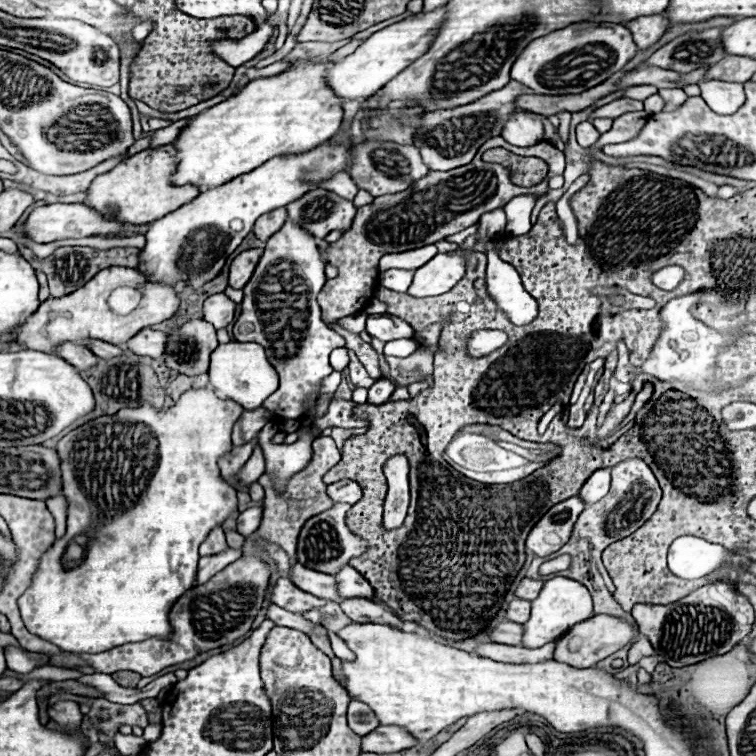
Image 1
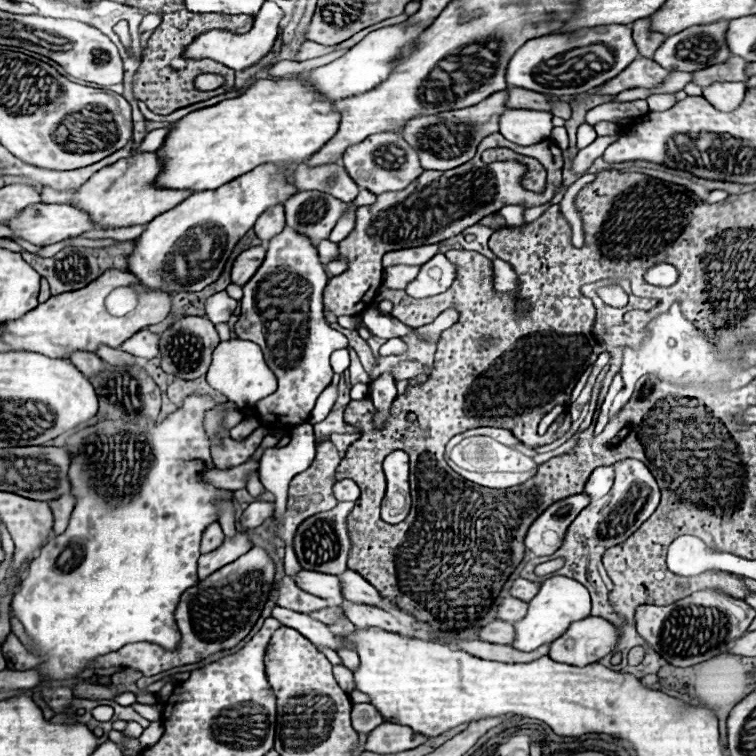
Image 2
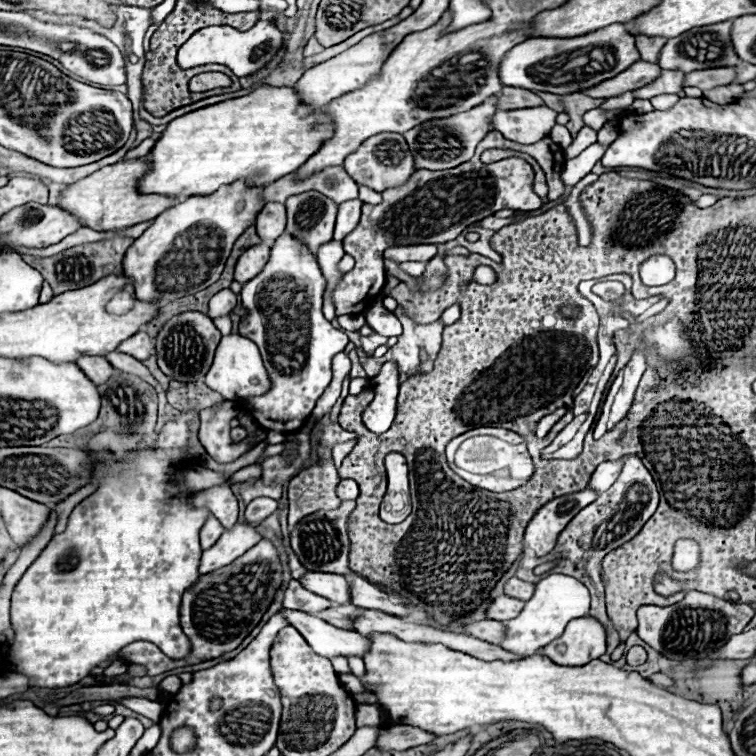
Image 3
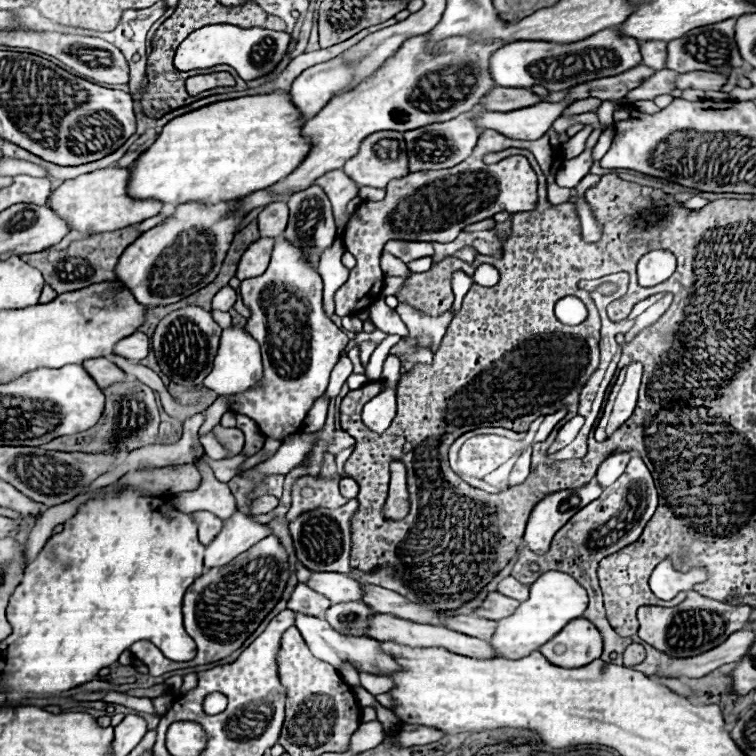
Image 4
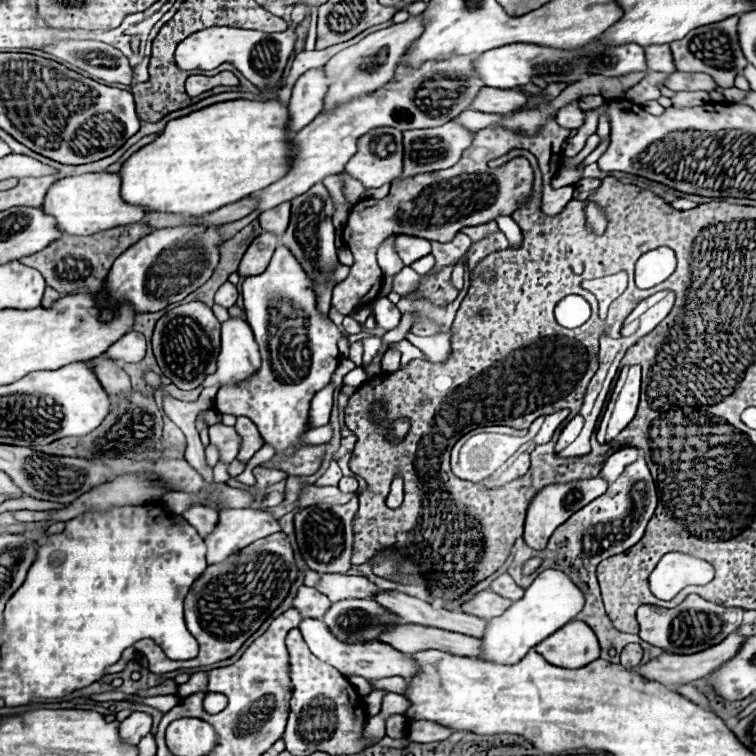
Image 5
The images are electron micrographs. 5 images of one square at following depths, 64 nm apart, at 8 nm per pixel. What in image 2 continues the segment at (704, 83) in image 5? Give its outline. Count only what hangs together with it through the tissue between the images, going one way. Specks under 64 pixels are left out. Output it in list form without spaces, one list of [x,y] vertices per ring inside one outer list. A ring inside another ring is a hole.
[[[732,56],[726,64],[716,64],[716,68],[704,68],[704,72],[692,72],[692,82],[700,88],[706,88],[714,82],[746,82],[744,68],[746,60]]]

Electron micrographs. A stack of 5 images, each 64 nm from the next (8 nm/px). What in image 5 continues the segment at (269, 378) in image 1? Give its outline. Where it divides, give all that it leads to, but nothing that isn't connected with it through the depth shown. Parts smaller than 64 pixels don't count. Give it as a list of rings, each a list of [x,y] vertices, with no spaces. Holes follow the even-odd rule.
[[[230,316],[222,322],[222,348],[218,354],[218,370],[208,376],[202,388],[238,384],[260,368],[258,344],[252,328],[244,318]]]

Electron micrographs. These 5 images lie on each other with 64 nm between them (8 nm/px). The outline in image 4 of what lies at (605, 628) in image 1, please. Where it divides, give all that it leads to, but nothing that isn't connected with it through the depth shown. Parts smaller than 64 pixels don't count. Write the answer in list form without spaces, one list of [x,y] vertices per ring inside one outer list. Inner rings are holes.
[[[576,618],[538,650],[548,658],[548,662],[556,666],[580,668],[600,658],[602,636],[596,630],[596,626],[592,626],[588,620]]]

